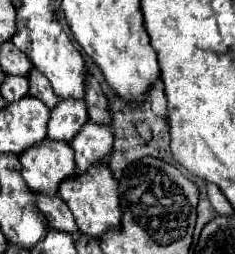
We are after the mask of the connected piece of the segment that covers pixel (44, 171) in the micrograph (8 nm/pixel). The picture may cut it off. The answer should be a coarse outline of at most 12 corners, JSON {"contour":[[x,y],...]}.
{"contour":[[41,142],[21,154],[31,192],[57,196],[75,176],[73,148]]}

